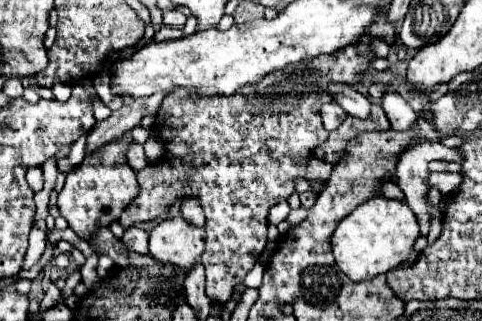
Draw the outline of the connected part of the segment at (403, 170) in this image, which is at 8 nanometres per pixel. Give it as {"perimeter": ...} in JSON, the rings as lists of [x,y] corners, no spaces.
{"perimeter":[[[416,140],[408,148],[404,148],[398,156],[396,176],[398,186],[406,194],[406,202],[412,208],[412,212],[418,216],[422,234],[428,234],[432,208],[426,204],[424,196],[428,192],[426,176],[428,176],[428,164],[432,160],[454,160],[458,162],[458,150],[446,148],[440,142],[434,140]]]}

